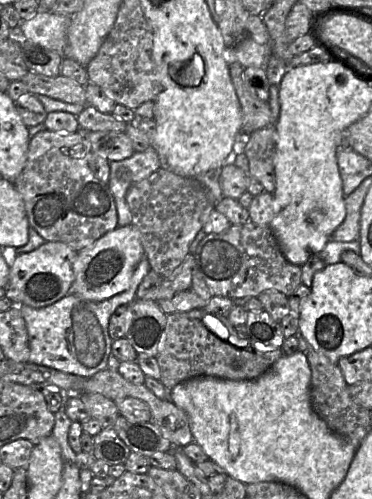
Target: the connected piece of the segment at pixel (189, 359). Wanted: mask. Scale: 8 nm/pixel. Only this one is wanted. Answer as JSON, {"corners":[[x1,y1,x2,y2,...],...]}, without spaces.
{"corners":[[204,310,175,312,167,315,163,341,156,356,160,381,168,390,177,384,199,376,213,376,228,380,255,379,266,372,282,355,280,348,262,351,240,348,218,337,203,322]]}

